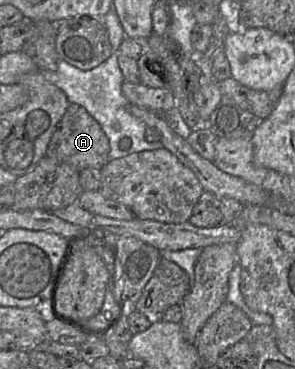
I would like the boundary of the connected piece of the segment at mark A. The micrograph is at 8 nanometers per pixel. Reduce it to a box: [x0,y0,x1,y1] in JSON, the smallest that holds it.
[47,104,109,170]

